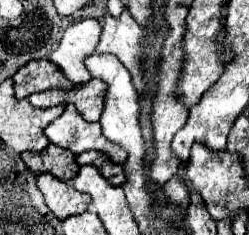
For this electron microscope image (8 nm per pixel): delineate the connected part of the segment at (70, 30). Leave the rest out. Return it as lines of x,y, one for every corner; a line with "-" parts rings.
83,19
67,27
59,47
53,51
51,61
65,73
65,77
73,83
91,81
91,73
87,73
85,59
91,55
101,37
101,21
99,19

